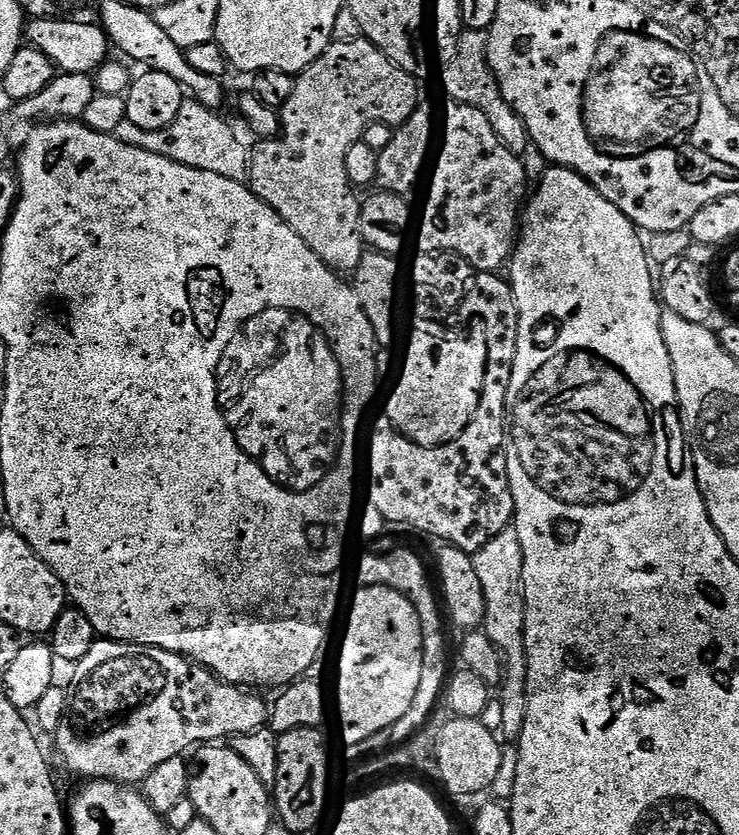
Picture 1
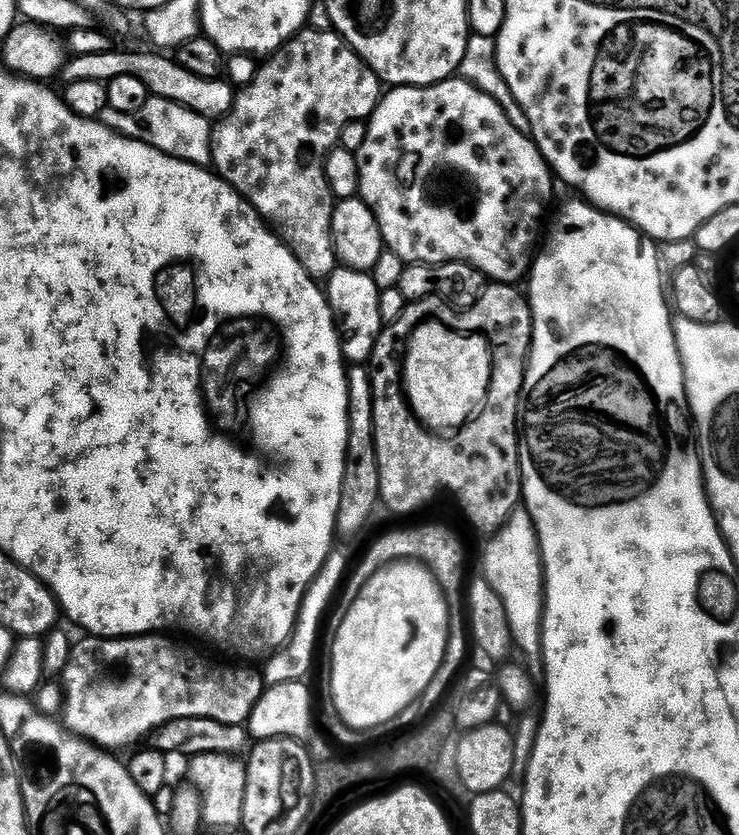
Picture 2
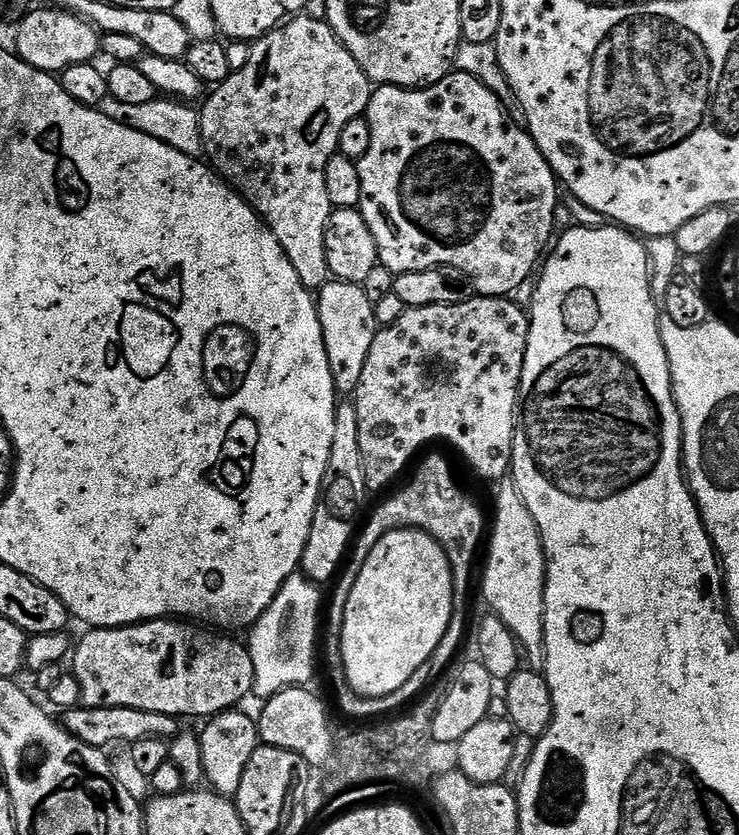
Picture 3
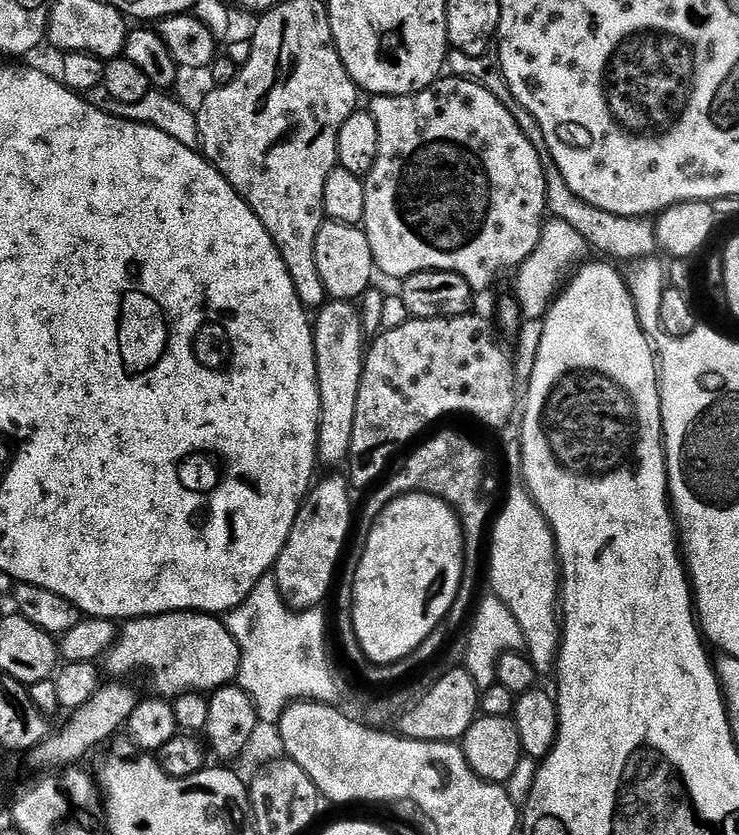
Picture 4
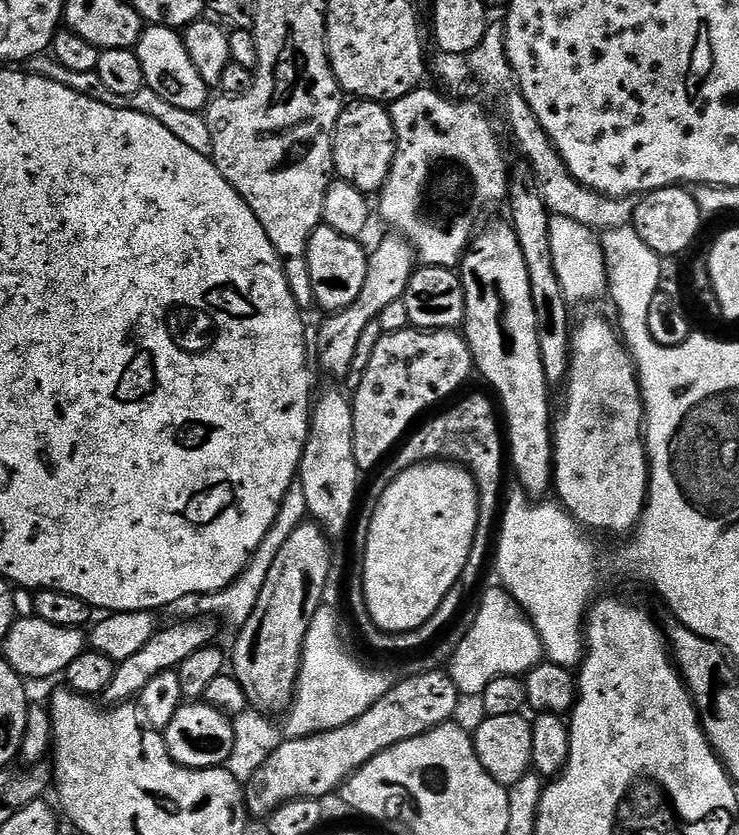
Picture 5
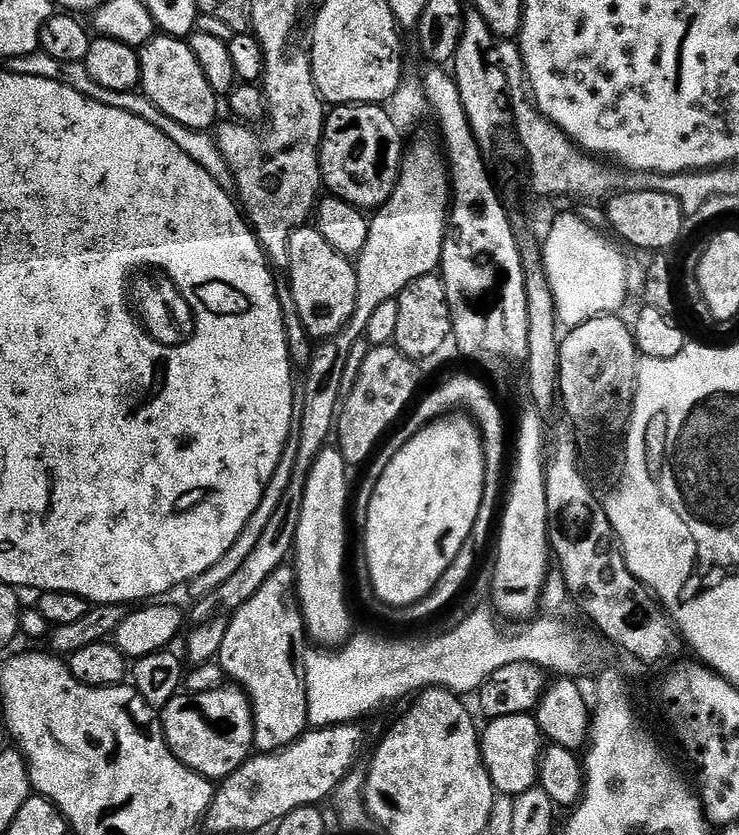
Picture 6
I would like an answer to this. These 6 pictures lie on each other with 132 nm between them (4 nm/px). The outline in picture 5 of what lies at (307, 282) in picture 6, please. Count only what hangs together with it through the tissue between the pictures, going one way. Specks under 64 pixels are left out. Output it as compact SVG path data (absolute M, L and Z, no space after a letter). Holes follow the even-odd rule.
M321 223L308 239L308 269L314 286L315 307L325 308L325 313L340 313L351 306L362 291L366 280L369 253L359 239L338 234L329 224Z

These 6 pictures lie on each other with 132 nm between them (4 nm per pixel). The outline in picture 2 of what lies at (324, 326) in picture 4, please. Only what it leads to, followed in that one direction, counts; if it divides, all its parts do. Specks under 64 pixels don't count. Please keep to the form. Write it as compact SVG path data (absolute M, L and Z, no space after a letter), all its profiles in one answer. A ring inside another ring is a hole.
M343 266L337 267L326 281L328 305L336 318L336 327L340 333L340 348L349 365L364 366L372 359L374 346L385 327L382 322L382 313L378 311L381 291L382 289L369 273Z

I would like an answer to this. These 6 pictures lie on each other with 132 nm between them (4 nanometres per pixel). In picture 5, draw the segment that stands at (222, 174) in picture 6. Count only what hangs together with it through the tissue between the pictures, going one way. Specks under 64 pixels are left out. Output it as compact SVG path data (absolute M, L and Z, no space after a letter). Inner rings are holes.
M44 54L32 57L31 60L27 61L26 68L33 76L45 76L48 80L53 80L59 84L65 84L70 90L74 90L78 94L89 96L91 100L102 102L102 106L129 108L138 114L146 114L150 118L162 122L162 126L166 126L166 130L170 130L170 134L174 134L174 138L179 138L181 142L186 142L186 146L190 146L190 150L198 150L198 154L207 157L211 157L212 155L210 126L208 125L207 119L205 119L201 113L178 110L178 106L170 106L170 102L158 98L158 94L154 94L154 90L145 87L141 92L133 96L114 94L111 90L106 90L106 86L102 86L102 82L95 71L87 72L86 74L78 74L74 70L66 70L66 66L57 64L55 60Z

